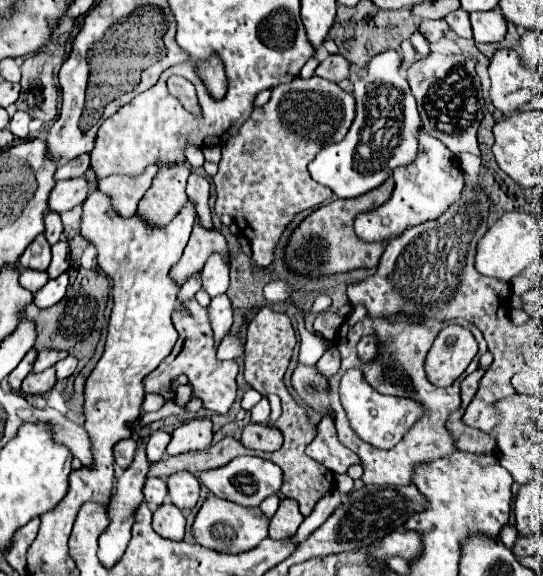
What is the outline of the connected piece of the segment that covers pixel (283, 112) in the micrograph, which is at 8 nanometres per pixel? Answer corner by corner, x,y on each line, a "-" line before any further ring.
311,76
307,80
295,78
289,84
279,84
277,88
271,88
269,102
265,106
253,108
247,122
223,146
223,158
219,162
219,172
213,176
213,182
217,188
215,212
219,216
223,216
223,214
233,216
241,234
251,244
251,250
253,250
251,258
259,266
269,266
273,262
279,238
285,232
285,228
293,222
295,214
299,214
307,208
321,206
333,198
333,192
329,188
323,188
309,176
307,164
313,160
313,156
323,146
343,140
349,126
353,124
353,116
355,116
353,94
345,92
335,82
323,80
319,76

